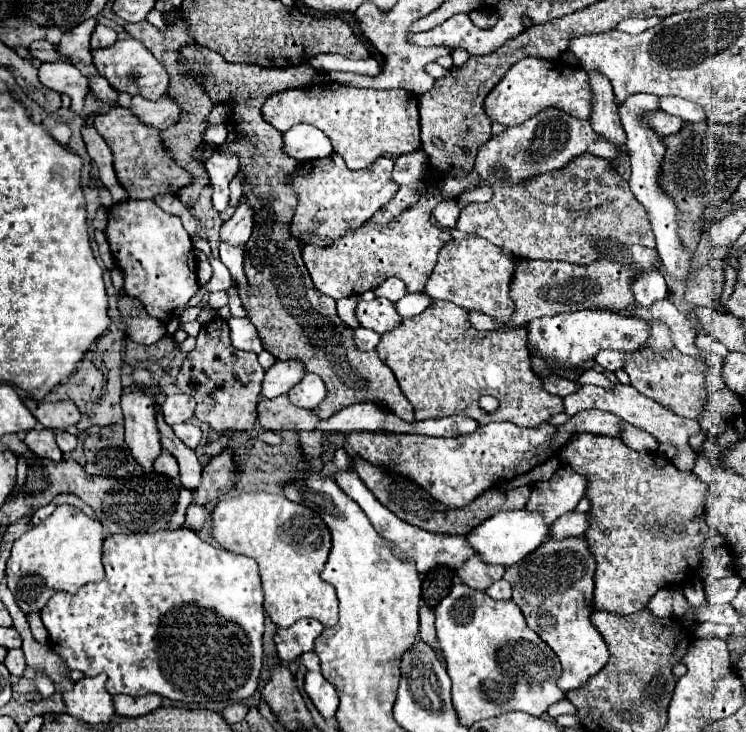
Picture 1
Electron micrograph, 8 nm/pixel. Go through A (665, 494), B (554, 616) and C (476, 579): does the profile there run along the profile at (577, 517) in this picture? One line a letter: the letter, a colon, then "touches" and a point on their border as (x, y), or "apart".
A: touches (589, 523)
B: touches (566, 537)
C: apart

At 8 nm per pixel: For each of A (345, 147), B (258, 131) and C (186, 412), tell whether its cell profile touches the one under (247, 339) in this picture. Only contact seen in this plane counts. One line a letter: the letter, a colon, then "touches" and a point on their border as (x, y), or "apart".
A: apart
B: touches (257, 332)
C: apart

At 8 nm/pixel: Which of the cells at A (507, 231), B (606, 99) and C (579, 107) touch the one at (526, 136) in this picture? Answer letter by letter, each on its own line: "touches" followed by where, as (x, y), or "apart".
A: touches (549, 172)
B: touches (601, 134)
C: touches (546, 108)

